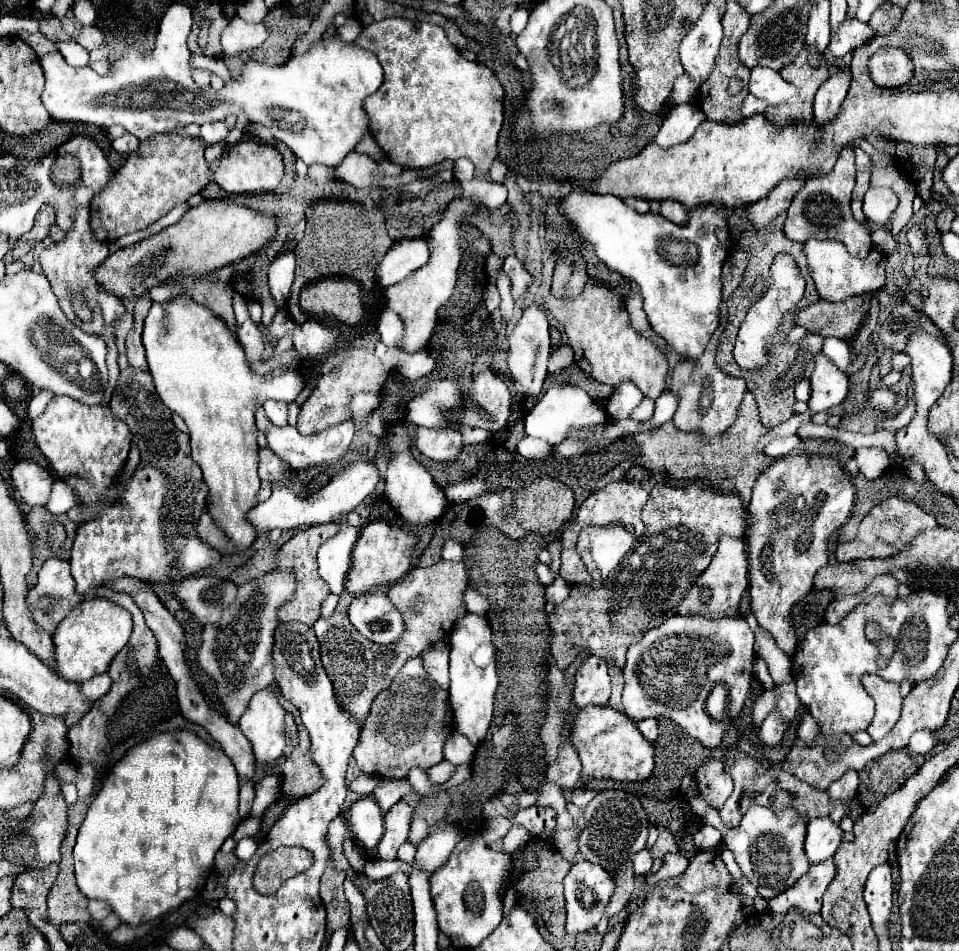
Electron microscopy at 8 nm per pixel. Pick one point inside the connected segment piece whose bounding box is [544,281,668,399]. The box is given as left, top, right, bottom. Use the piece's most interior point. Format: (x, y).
(605, 345)

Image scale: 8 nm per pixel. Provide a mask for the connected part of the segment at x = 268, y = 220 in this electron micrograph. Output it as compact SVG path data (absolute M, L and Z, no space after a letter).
M206 199L198 207L190 207L178 223L108 255L96 269L96 281L110 295L118 295L118 299L140 297L154 285L166 283L180 275L180 271L204 275L240 261L262 249L274 237L274 231L276 223L272 217L260 215L244 205L230 201Z

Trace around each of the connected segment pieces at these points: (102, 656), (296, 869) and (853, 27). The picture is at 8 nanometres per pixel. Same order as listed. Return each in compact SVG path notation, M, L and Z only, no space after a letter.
M88 599L82 601L78 607L74 607L64 621L58 625L52 639L56 641L56 667L54 671L76 683L84 683L92 679L94 675L106 673L110 667L110 661L122 651L122 647L128 643L132 633L132 617L126 609L118 607L116 603L108 599Z
M302 847L274 849L260 859L254 873L254 887L262 895L272 895L286 879L310 869L312 863L314 857Z
M844 19L838 25L838 31L832 35L828 49L834 57L844 57L846 53L852 53L862 43L868 43L872 37L874 31L868 27L868 23L862 23L858 19Z

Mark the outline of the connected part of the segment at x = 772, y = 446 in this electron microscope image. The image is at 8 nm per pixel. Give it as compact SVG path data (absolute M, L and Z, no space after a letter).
M792 435L792 437L784 437L784 439L774 439L770 441L766 447L764 447L764 453L770 455L770 457L782 457L782 455L788 455L790 451L798 449L802 443L802 439L798 435Z

